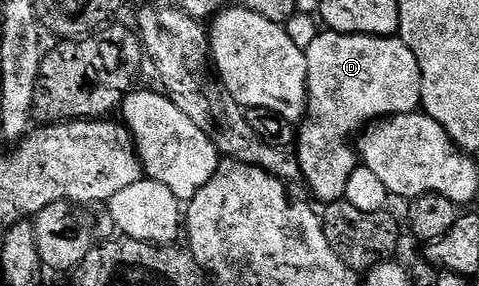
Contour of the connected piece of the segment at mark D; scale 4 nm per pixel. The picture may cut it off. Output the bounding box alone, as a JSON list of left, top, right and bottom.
[296,32,422,204]

